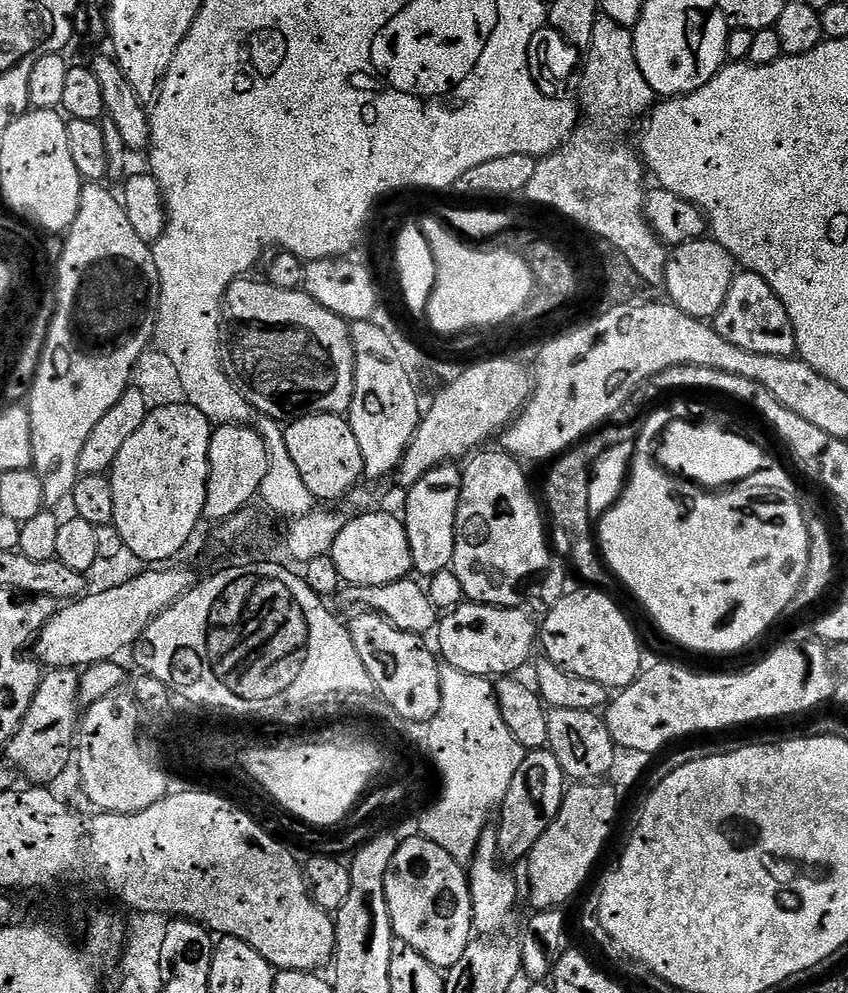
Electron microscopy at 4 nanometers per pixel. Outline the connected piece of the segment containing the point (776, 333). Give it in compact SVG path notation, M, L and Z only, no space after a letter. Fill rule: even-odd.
M737 271L730 286L730 294L726 294L722 310L718 310L718 314L714 317L714 327L718 334L722 334L722 338L726 338L726 342L734 342L734 346L742 346L742 350L775 356L797 355L790 314L786 306L782 306L778 294L774 294L770 282L766 282L766 278L762 278L756 272Z

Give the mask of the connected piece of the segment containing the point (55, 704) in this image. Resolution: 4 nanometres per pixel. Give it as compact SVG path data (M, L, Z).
M54 668L43 673L40 685L36 691L34 702L21 722L20 729L12 735L12 741L6 749L7 759L21 777L24 776L29 785L52 786L55 780L68 768L68 763L74 760L74 745L78 740L78 721L82 716L80 702L81 673L75 668Z

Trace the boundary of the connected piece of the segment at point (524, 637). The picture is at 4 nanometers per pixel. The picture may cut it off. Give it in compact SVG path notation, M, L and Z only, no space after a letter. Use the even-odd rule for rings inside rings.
M463 602L448 617L438 624L440 632L439 655L449 668L462 670L462 674L471 676L486 676L489 678L508 678L516 672L532 656L532 647L538 644L538 624L529 613L522 608L496 608L493 604L474 604Z

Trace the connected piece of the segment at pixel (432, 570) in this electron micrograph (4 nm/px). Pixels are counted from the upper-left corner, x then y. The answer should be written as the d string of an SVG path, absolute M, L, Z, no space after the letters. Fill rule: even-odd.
M455 463L440 464L430 470L414 486L407 489L402 519L410 542L412 567L424 576L447 573L452 566L456 545L456 515L462 490L463 471Z

